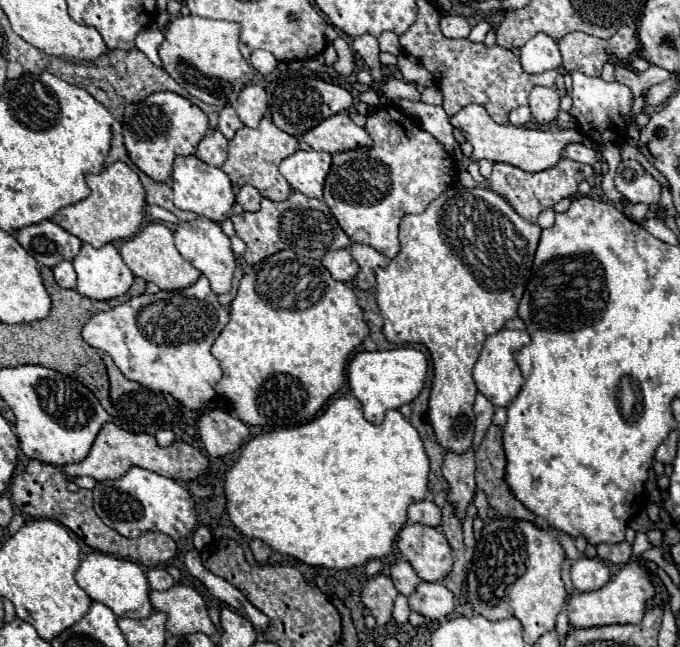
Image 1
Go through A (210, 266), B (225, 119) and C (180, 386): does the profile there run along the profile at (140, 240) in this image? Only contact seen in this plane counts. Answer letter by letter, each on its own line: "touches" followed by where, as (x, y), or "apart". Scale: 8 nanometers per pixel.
A: touches (183, 256)
B: apart
C: touches (181, 288)

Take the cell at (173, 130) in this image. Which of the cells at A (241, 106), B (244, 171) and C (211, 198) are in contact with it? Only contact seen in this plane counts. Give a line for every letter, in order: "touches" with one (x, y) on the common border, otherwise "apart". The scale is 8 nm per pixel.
A: apart
B: apart
C: touches (173, 163)

